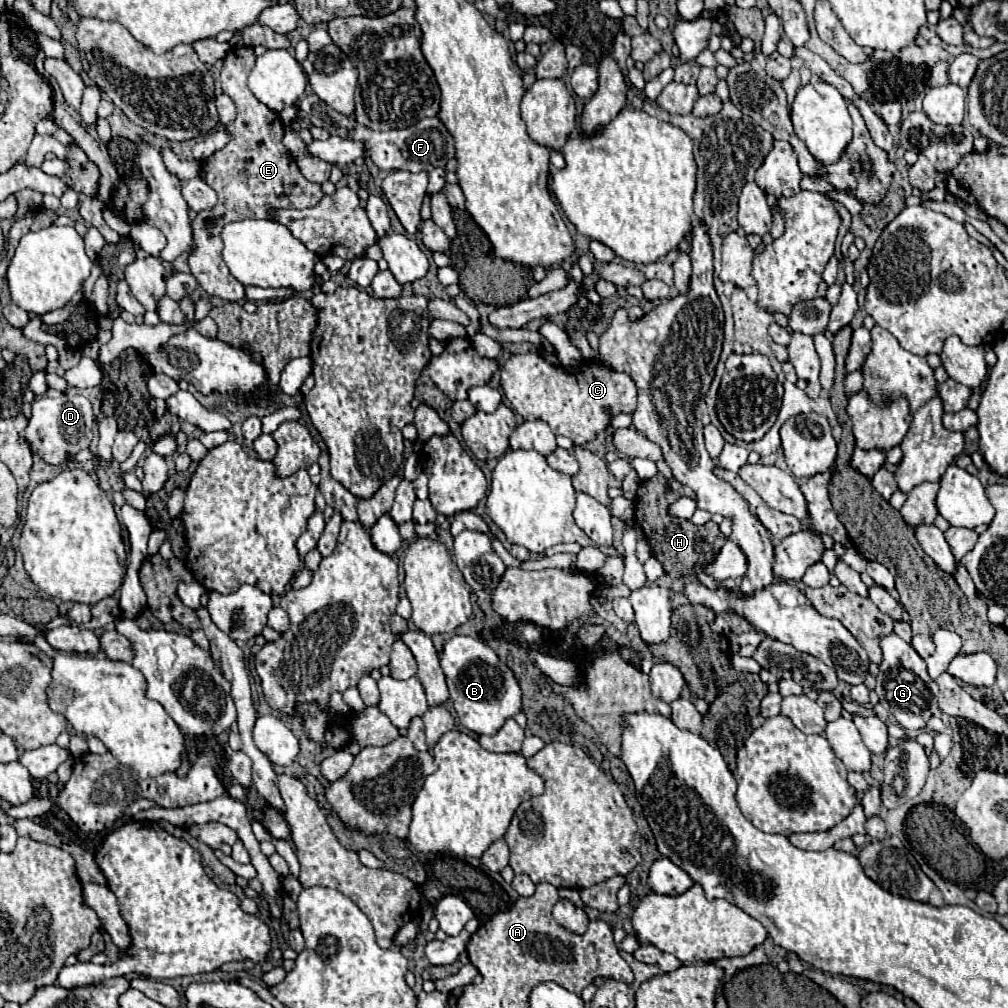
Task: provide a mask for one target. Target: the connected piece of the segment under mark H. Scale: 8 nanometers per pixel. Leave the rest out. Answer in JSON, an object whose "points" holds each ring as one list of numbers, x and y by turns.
{"points":[[657,473,655,477,641,481,639,489,637,489,637,497,635,497,635,519,637,525,643,529,653,555,659,559,659,563,663,565,663,569,673,577,697,577,705,565,713,563,713,557,717,557,717,553,721,551,721,545,725,543,723,533,719,531,719,525,713,521,707,521,705,525,697,527,687,519,675,519,667,515,667,505,671,503,671,495,667,491,667,487,663,485,663,473]]}

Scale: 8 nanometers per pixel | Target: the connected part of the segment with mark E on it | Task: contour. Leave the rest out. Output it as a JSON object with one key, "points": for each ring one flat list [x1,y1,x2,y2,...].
{"points":[[233,47,225,57,225,65,221,69,221,87,237,105,237,119,225,125,225,131,231,135,231,141,207,157,201,163,201,179,217,191,217,205,211,211,201,211,191,221,193,229,193,253,189,253,187,263,191,275,197,283,215,297,225,301,245,299,243,285,229,273,227,265,221,259,221,229,231,221,241,219,273,219,273,209,307,209,321,201,325,195,321,185,307,181,295,159,289,155,285,145,281,143,283,125,275,111,257,101,257,97,247,87,247,75,255,65,253,47]]}

